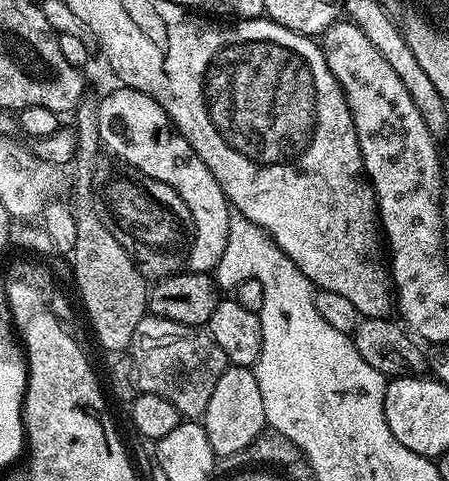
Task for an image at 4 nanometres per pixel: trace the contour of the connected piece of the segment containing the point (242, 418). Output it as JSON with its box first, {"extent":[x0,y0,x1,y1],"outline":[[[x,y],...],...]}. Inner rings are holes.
{"extent":[203,366,266,457],"outline":[[[226,366],[223,377],[219,377],[215,390],[211,392],[211,401],[207,401],[203,426],[207,441],[211,441],[211,449],[217,457],[247,449],[247,445],[251,445],[251,441],[255,441],[266,430],[263,396],[259,394],[257,376],[250,368]]]}

